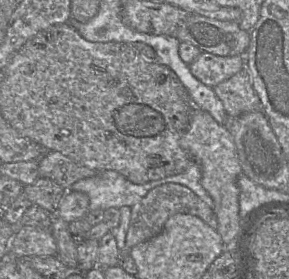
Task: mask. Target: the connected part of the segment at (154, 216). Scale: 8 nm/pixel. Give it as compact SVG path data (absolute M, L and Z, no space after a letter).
M164 183L149 190L147 194L131 207L131 217L126 233L125 248L131 249L139 243L158 235L168 220L177 213L191 214L202 219L210 227L217 229L217 216L213 208L200 199L190 188L179 183Z

